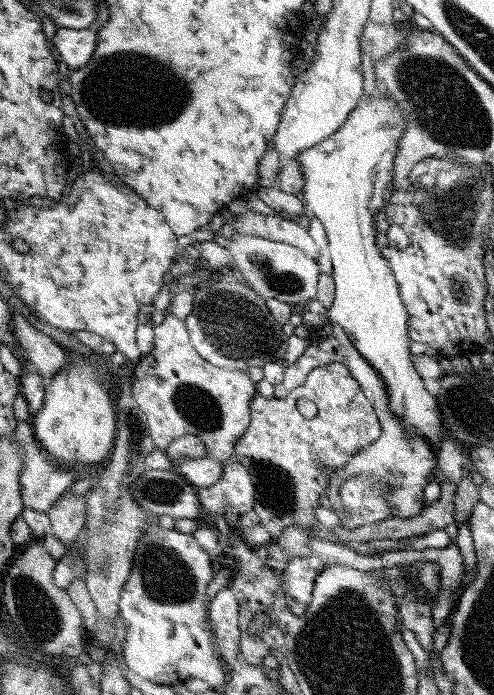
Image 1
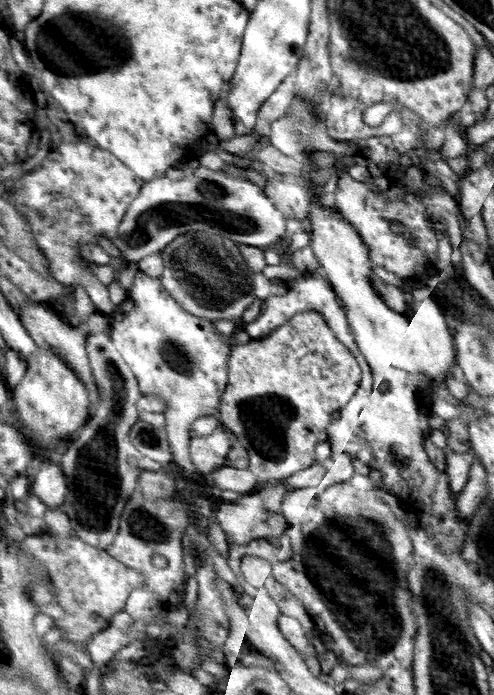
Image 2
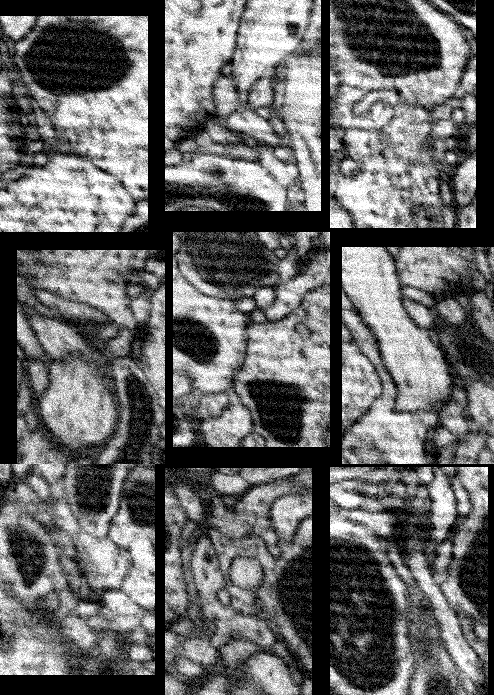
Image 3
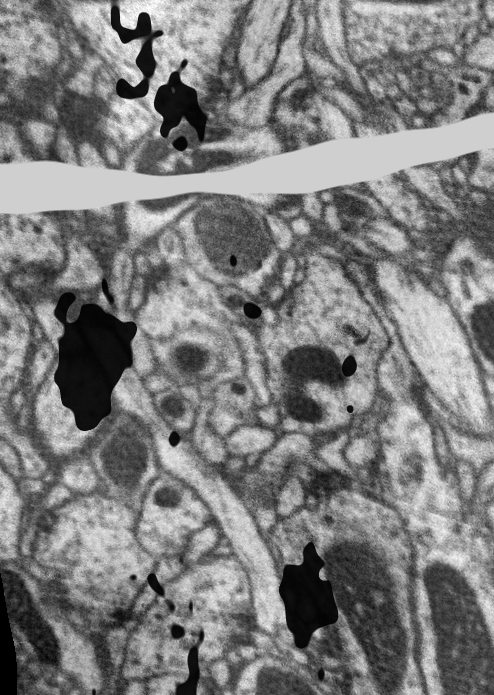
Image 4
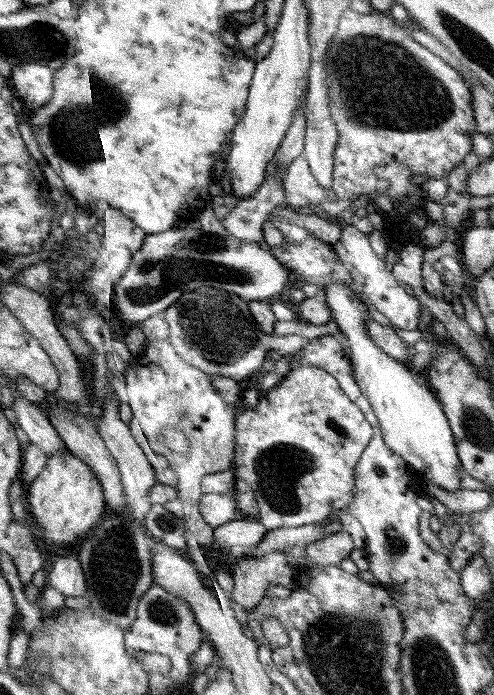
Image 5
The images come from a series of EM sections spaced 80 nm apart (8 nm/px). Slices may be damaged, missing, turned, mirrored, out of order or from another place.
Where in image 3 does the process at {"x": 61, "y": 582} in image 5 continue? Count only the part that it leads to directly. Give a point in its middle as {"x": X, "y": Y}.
{"x": 51, "y": 464}

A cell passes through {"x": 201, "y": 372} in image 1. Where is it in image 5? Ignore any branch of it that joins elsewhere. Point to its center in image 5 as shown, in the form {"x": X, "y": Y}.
{"x": 161, "y": 392}

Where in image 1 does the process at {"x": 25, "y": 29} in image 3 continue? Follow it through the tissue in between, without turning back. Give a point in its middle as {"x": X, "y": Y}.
{"x": 77, "y": 47}

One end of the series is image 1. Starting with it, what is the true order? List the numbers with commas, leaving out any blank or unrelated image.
1, 3, 2, 5, 4

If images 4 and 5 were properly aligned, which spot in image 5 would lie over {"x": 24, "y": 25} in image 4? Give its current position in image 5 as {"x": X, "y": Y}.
{"x": 20, "y": 205}

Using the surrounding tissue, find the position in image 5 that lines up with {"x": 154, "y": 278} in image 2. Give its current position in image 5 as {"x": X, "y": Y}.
{"x": 163, "y": 333}

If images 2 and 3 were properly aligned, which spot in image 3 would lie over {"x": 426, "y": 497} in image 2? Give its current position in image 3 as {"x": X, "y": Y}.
{"x": 414, "y": 532}

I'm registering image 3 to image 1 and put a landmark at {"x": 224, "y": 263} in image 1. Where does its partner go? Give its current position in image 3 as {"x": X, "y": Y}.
{"x": 193, "y": 186}

